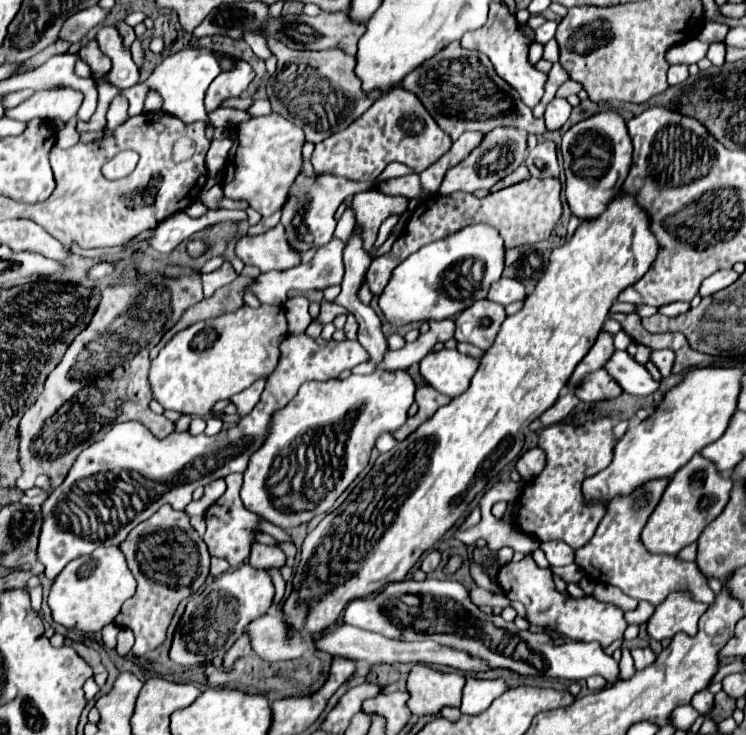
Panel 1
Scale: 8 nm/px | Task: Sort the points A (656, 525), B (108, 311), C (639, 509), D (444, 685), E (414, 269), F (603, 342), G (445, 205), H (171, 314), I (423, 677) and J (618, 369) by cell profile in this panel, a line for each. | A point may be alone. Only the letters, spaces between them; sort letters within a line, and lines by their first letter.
A
B H
C
D I
E
F
G
J

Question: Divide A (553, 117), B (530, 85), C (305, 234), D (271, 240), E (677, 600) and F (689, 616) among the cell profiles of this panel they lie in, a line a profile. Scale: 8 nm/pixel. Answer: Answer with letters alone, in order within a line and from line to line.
A
B
C
D
E F

